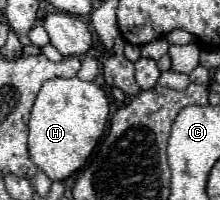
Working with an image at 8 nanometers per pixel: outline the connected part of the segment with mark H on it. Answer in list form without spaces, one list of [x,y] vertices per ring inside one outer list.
[[[52,78],[40,88],[30,112],[28,150],[32,162],[50,178],[64,180],[84,166],[108,122],[110,106],[94,82],[80,78]]]

